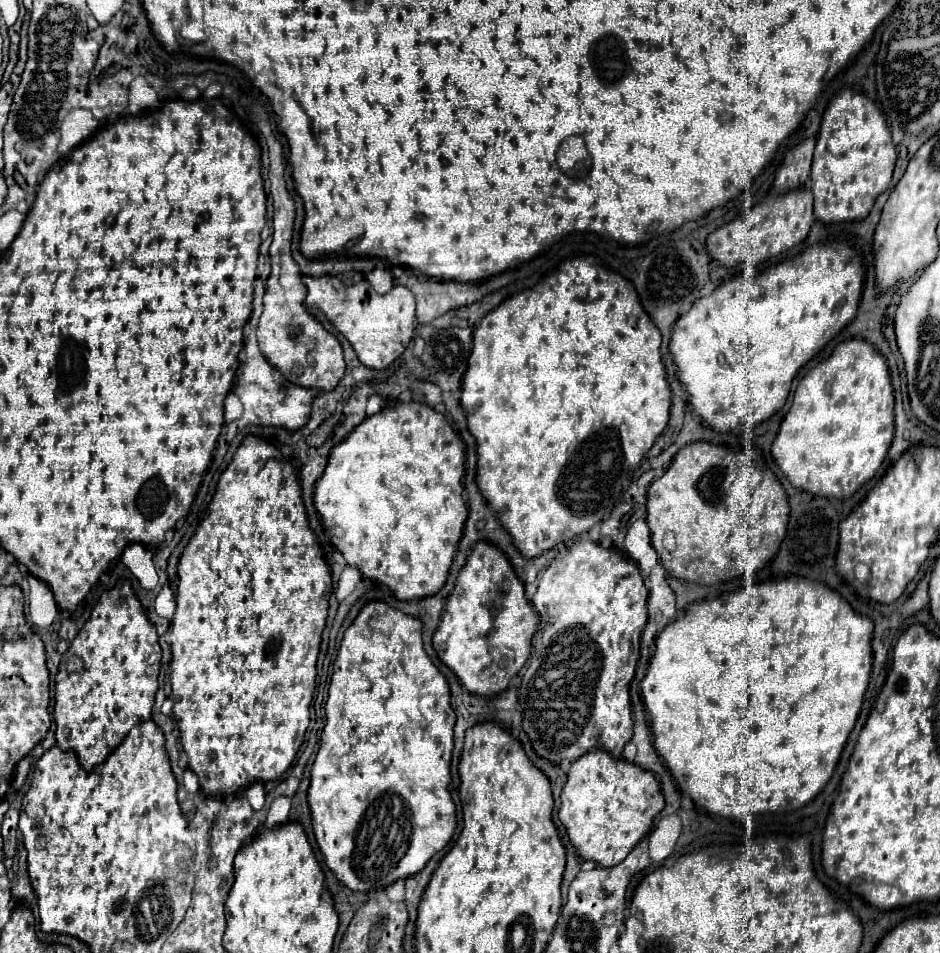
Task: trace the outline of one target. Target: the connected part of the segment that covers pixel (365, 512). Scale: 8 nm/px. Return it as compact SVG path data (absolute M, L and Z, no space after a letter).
M422 402L396 404L366 418L332 450L328 466L316 482L314 506L330 542L348 566L358 568L372 582L386 584L398 600L426 598L444 586L456 544L462 538L466 522L462 476L464 444L446 418Z

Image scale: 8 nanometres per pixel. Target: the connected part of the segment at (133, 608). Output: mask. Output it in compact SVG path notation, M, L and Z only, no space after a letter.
M120 580L110 592L100 596L90 620L82 626L68 652L62 656L56 674L56 694L52 708L56 744L64 752L72 750L84 770L92 770L94 766L102 764L136 724L150 720L154 694L158 690L158 662L150 662L150 656L160 656L156 628L148 622L130 580Z

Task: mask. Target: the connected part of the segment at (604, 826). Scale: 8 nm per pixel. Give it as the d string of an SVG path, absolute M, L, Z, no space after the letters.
M590 750L570 766L568 780L562 788L558 818L582 860L592 860L602 868L610 868L620 864L650 832L662 808L664 796L652 772L616 760L604 750Z

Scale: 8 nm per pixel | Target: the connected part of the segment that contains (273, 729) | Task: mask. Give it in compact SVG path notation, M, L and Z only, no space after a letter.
M256 436L244 438L242 446L236 450L232 462L228 464L228 468L222 472L218 480L216 494L210 502L208 516L202 520L196 534L184 548L184 554L180 556L176 612L172 616L172 626L170 626L170 648L172 648L170 700L174 702L172 716L178 720L180 742L188 756L188 768L198 776L202 794L216 796L216 798L236 794L244 786L250 786L250 782L268 782L268 780L280 778L294 762L304 742L306 728L310 724L308 708L310 708L312 694L316 688L316 658L320 650L320 636L326 624L330 592L332 592L330 568L322 556L322 550L318 546L314 532L308 526L306 510L302 504L302 494L300 494L300 484L298 484L292 464L286 458L282 458L282 452L270 446L266 440L260 440Z

